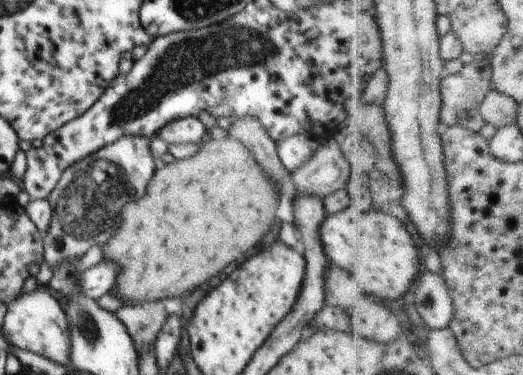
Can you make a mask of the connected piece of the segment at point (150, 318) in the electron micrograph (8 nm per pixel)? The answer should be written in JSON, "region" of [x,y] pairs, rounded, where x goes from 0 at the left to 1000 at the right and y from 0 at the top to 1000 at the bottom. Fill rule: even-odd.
{"region":[[[312,808],[241,811],[218,835],[220,845],[243,872],[262,939],[294,920],[319,851]]]}

